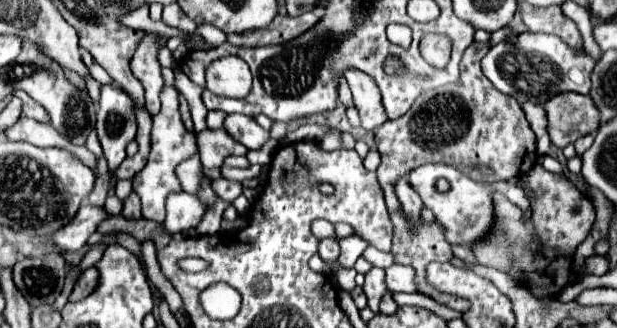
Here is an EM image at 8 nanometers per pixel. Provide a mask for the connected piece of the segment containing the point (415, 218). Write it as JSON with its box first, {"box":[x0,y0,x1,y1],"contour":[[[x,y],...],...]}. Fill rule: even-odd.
{"box":[396,179,422,225],"contour":[[[400,179],[400,181],[396,183],[396,195],[398,195],[398,201],[400,201],[400,205],[402,205],[404,215],[406,215],[414,225],[418,225],[418,223],[420,223],[422,201],[420,201],[420,197],[414,189],[410,189],[410,185],[408,185],[406,179]]]}

